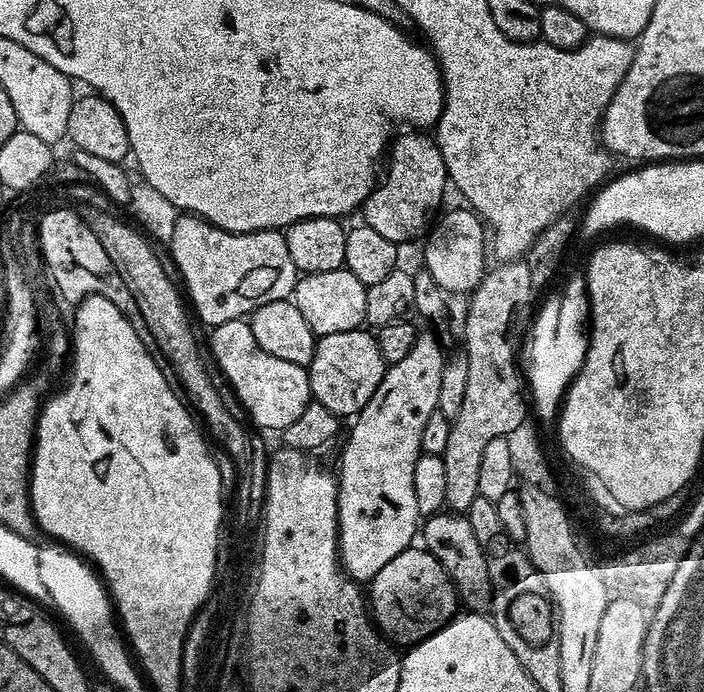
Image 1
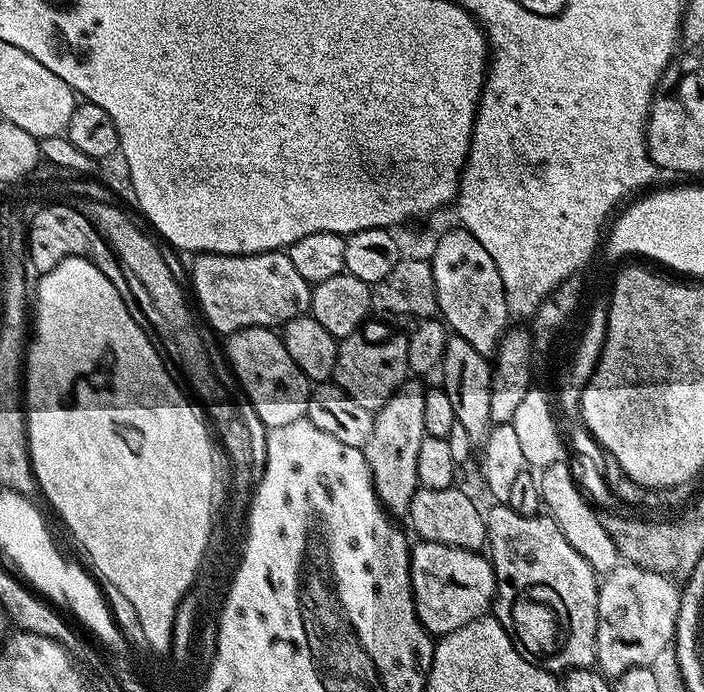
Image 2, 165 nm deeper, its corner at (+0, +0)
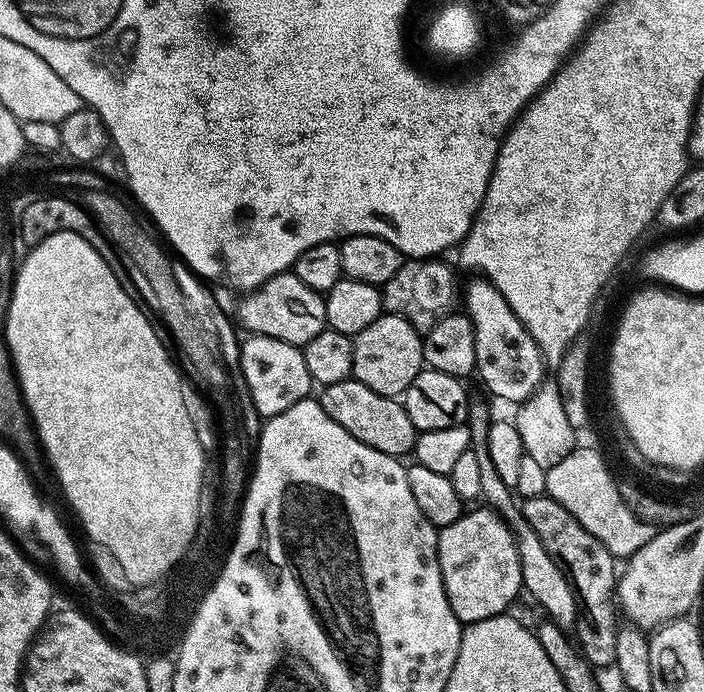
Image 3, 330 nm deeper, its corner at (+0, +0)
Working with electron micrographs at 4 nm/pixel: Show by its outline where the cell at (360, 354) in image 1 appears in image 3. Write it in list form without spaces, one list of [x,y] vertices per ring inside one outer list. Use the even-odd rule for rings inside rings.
[[[381,314],[366,330],[352,337],[354,346],[354,366],[351,379],[370,386],[383,396],[403,397],[405,390],[414,382],[424,363],[424,342],[421,333],[416,331],[406,318]]]

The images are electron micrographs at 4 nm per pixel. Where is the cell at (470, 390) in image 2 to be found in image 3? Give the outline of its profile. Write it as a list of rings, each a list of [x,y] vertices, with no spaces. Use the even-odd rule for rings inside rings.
[[[473,403],[469,407],[467,425],[472,435],[472,448],[475,449],[478,456],[483,503],[493,512],[497,512],[506,522],[510,534],[514,534],[514,542],[518,546],[518,562],[522,566],[523,591],[529,592],[540,603],[540,608],[544,611],[543,615],[547,619],[553,620],[557,626],[565,630],[575,629],[578,601],[575,592],[572,591],[572,585],[568,582],[568,575],[565,574],[558,561],[548,553],[542,538],[538,538],[538,534],[534,534],[534,526],[530,526],[530,522],[526,522],[526,518],[520,513],[514,489],[506,486],[506,482],[502,482],[498,470],[494,470],[494,462],[490,462],[490,450],[488,449],[490,414],[487,405],[482,404]]]

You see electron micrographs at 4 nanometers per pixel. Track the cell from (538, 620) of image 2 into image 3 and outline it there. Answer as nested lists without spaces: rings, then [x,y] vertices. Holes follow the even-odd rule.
[[[547,494],[523,498],[519,501],[518,507],[526,522],[534,526],[534,534],[542,538],[548,553],[558,561],[568,575],[568,582],[572,585],[572,591],[575,592],[578,601],[574,636],[577,636],[575,639],[584,659],[597,669],[604,668],[607,664],[608,667],[615,665],[618,629],[618,621],[616,622],[618,606],[614,601],[618,583],[617,561],[613,559],[606,546],[598,538],[594,538],[593,534],[590,534],[565,506],[560,505]]]

